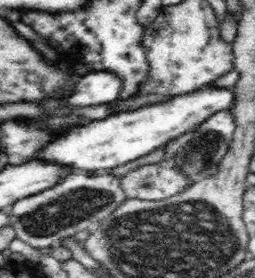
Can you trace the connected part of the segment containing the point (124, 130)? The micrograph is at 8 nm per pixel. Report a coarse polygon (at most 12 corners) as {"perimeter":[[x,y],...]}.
{"perimeter":[[206,86],[70,128],[34,160],[78,172],[150,154],[215,112]]}

